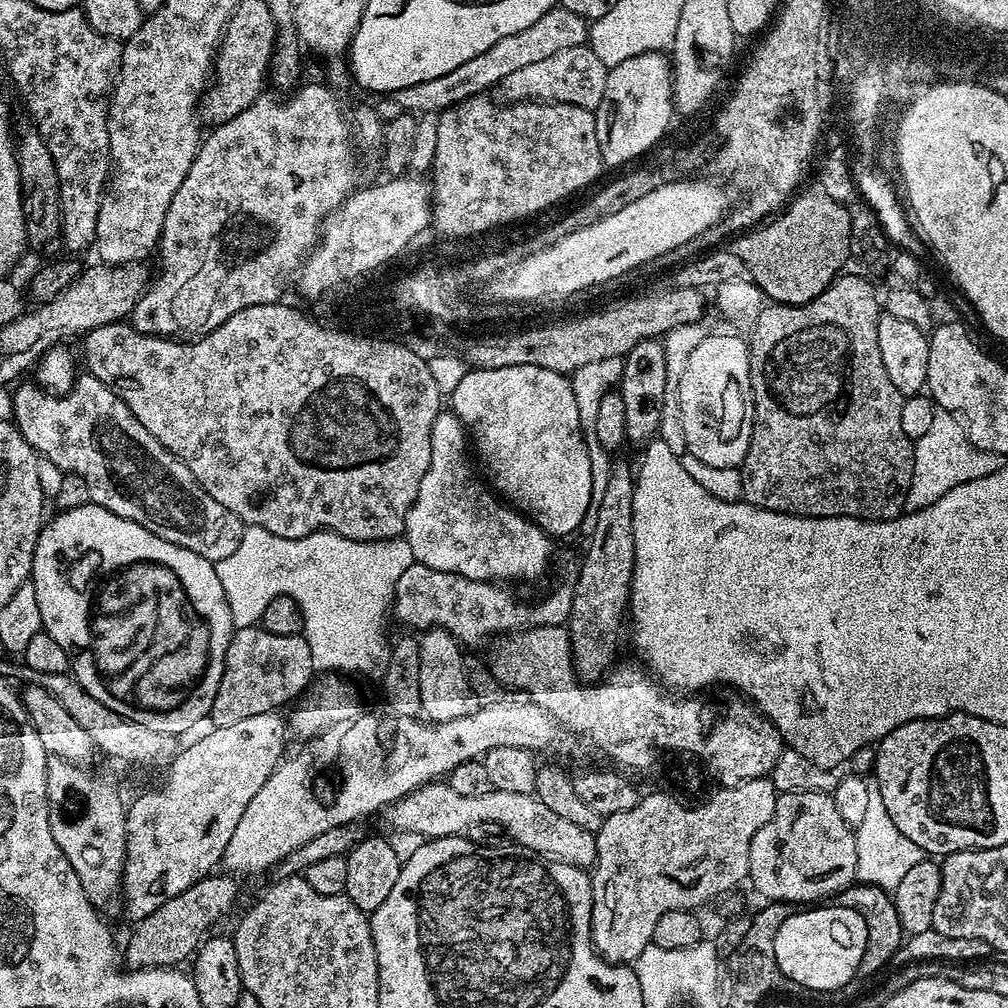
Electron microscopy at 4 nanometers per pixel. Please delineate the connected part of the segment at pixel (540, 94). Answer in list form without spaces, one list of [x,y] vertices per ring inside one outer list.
[[[587,43],[560,50],[542,62],[531,63],[514,74],[507,74],[498,85],[499,99],[504,102],[555,102],[557,104],[573,104],[594,110],[602,102],[602,94],[606,94],[608,69],[598,54],[589,48]]]

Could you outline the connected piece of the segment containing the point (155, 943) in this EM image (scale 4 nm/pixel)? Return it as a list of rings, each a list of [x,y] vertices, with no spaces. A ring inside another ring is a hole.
[[[209,874],[203,880],[194,882],[194,886],[182,890],[182,894],[170,898],[170,902],[162,902],[162,906],[158,906],[154,914],[150,914],[133,927],[136,929],[133,930],[128,945],[125,948],[123,945],[122,948],[122,956],[126,964],[128,960],[129,969],[176,968],[183,965],[180,963],[184,959],[187,961],[195,953],[209,933],[215,929],[212,927],[235,906],[236,899],[240,896],[235,875],[216,875]]]

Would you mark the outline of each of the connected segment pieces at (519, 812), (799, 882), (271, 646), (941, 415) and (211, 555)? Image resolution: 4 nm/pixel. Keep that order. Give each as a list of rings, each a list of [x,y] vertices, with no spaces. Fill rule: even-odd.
[[[433,782],[424,784],[423,787],[412,792],[408,796],[403,796],[387,809],[388,820],[400,832],[413,832],[416,838],[435,838],[437,836],[460,836],[467,833],[474,822],[498,822],[509,837],[512,836],[521,844],[521,849],[535,854],[545,860],[557,860],[560,864],[572,864],[576,868],[585,870],[591,869],[596,862],[596,833],[590,830],[582,830],[574,822],[569,822],[566,818],[554,814],[547,806],[542,806],[542,802],[536,799],[533,794],[509,794],[506,790],[493,788],[486,794],[477,797],[464,797],[454,790],[446,782]]]
[[[781,792],[777,795],[774,814],[750,842],[750,866],[748,880],[765,897],[765,901],[784,901],[797,906],[820,902],[823,896],[835,897],[843,888],[857,879],[857,847],[855,831],[842,822],[838,806],[834,806],[827,792]]]
[[[262,626],[235,629],[230,638],[230,646],[226,650],[222,682],[218,686],[218,694],[214,694],[214,706],[210,713],[211,727],[234,726],[237,722],[242,722],[254,714],[266,714],[283,709],[283,704],[288,703],[295,696],[302,695],[304,687],[308,683],[309,687],[313,680],[312,655],[310,646],[304,640],[303,635],[270,634],[270,630]]]
[[[937,411],[930,431],[914,441],[914,474],[910,482],[910,490],[906,494],[904,507],[908,512],[922,510],[938,502],[938,498],[942,498],[946,490],[954,490],[954,486],[962,486],[962,482],[974,482],[974,478],[986,478],[986,474],[994,474],[994,470],[1002,470],[1004,463],[1006,463],[1005,457],[974,447],[968,440],[963,423],[953,413]]]
[[[87,374],[77,375],[76,384],[66,393],[47,392],[35,382],[21,386],[17,392],[11,393],[12,414],[16,428],[26,438],[37,456],[54,462],[63,473],[73,472],[87,483],[90,490],[91,503],[100,504],[106,510],[118,514],[127,520],[138,522],[146,530],[158,534],[158,538],[166,538],[166,542],[174,542],[186,550],[194,550],[202,558],[213,562],[227,558],[238,550],[238,542],[242,542],[242,534],[246,525],[238,518],[238,514],[230,514],[226,506],[214,502],[206,490],[186,470],[186,466],[98,378]]]

